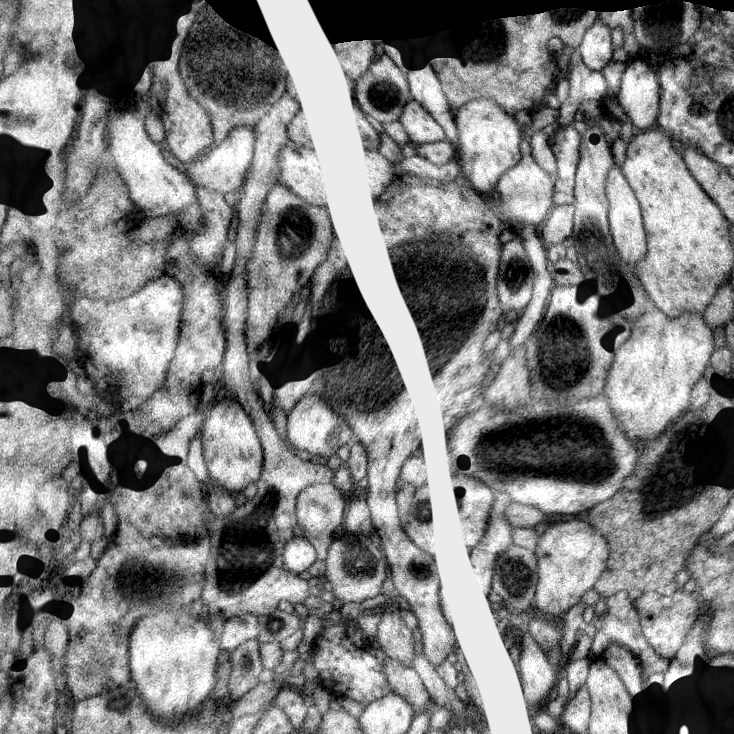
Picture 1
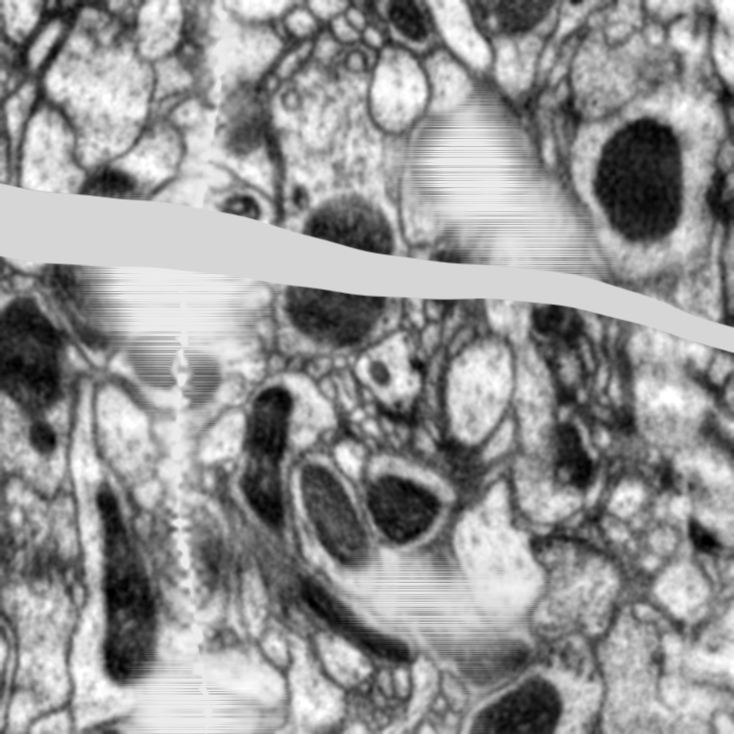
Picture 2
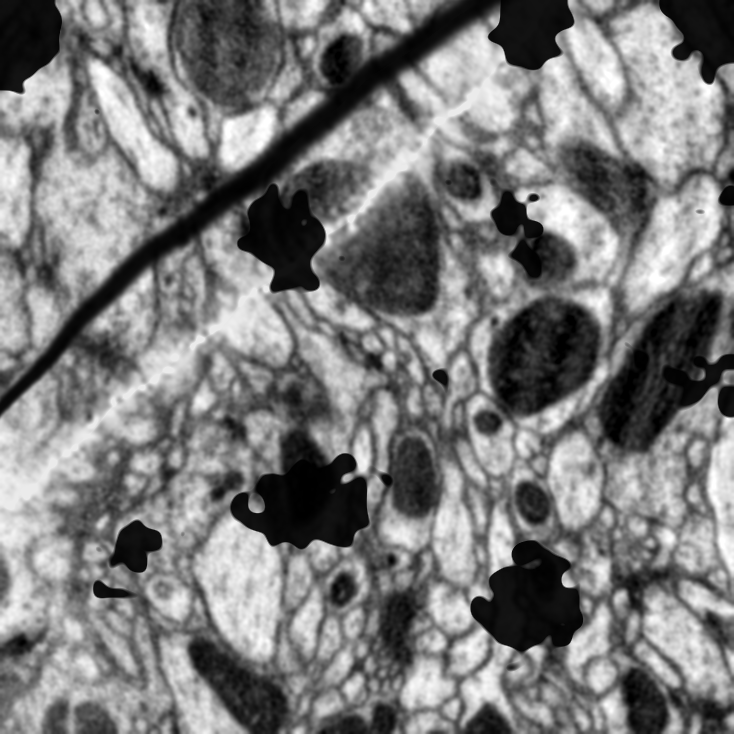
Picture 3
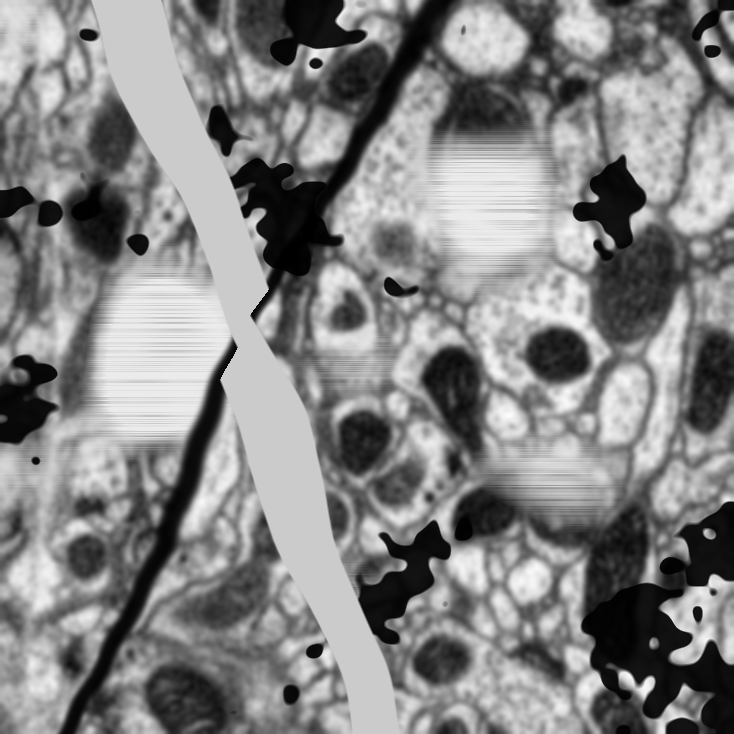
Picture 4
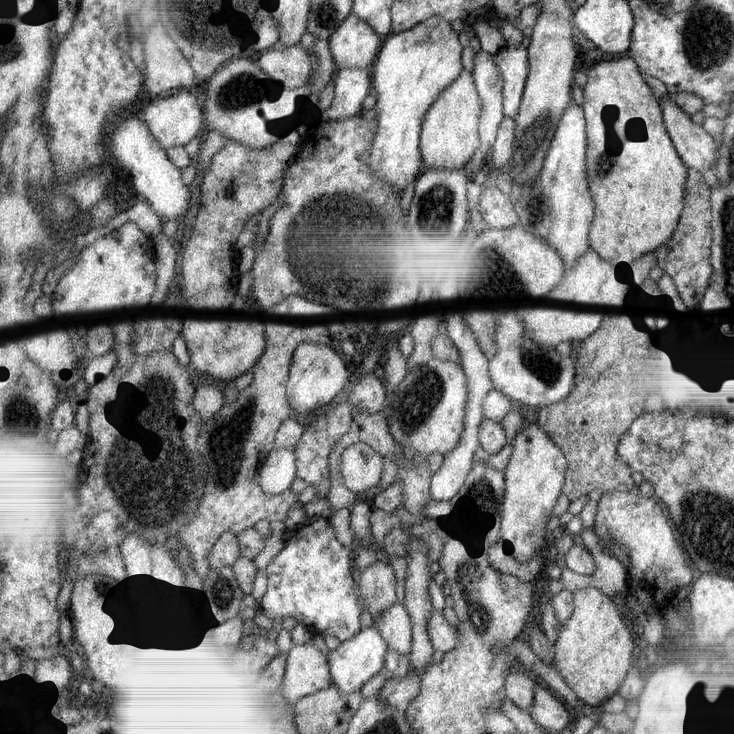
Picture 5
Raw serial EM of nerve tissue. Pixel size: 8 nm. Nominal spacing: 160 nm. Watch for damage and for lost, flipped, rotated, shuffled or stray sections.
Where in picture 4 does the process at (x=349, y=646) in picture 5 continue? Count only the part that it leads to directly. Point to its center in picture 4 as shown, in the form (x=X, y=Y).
(x=534, y=580)

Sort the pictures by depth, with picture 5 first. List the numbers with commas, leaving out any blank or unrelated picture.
5, 1, 3, 2, 4

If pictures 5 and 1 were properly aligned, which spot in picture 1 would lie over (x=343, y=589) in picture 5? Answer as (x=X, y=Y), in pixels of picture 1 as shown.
(x=366, y=664)

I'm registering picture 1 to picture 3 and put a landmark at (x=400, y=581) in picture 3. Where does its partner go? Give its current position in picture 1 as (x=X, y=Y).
(x=344, y=628)

